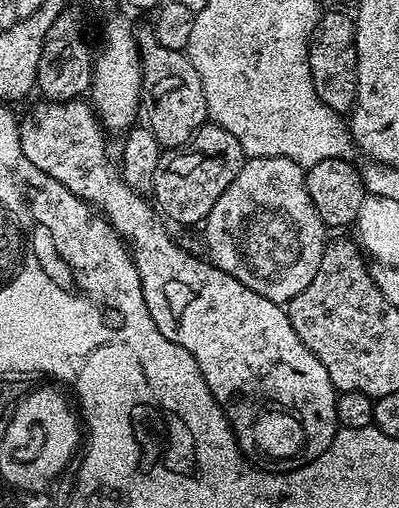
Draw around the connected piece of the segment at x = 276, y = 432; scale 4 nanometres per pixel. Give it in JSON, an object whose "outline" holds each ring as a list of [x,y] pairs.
{"outline":[[[80,98],[39,103],[32,108],[32,120],[20,124],[22,154],[26,154],[42,174],[50,174],[54,182],[62,182],[66,190],[92,205],[130,249],[150,318],[154,318],[158,330],[162,330],[170,342],[178,342],[178,346],[198,362],[198,370],[202,370],[202,378],[206,378],[210,394],[214,394],[232,424],[240,451],[249,461],[267,468],[269,472],[288,472],[291,468],[308,464],[315,456],[321,456],[338,431],[338,393],[330,382],[330,374],[326,374],[326,366],[322,366],[302,338],[294,334],[287,311],[270,298],[250,290],[250,286],[242,286],[238,278],[230,278],[230,274],[217,264],[191,256],[168,237],[167,230],[160,225],[157,209],[149,201],[148,205],[141,193],[130,190],[130,186],[120,179],[113,161],[112,164],[108,161],[108,144],[104,141],[106,132],[96,119],[91,103]]]}

